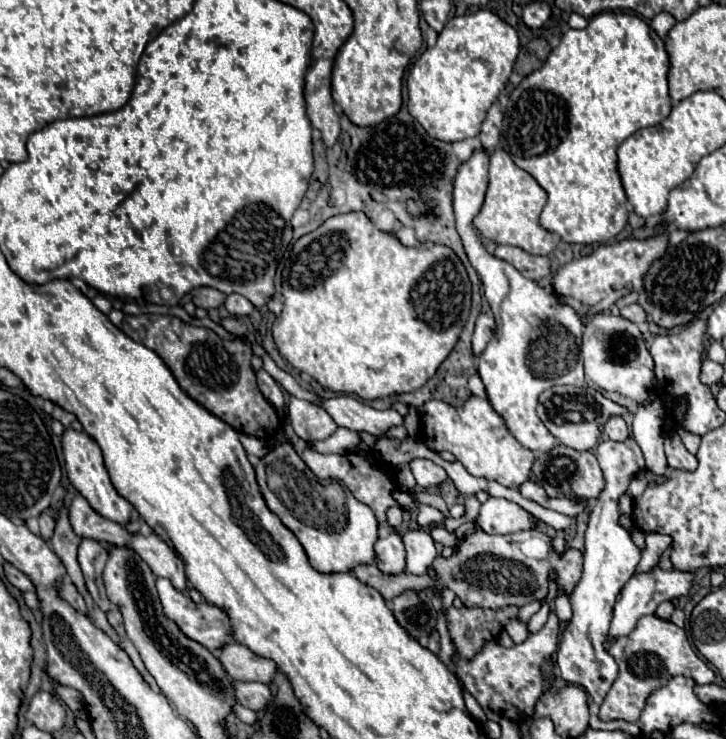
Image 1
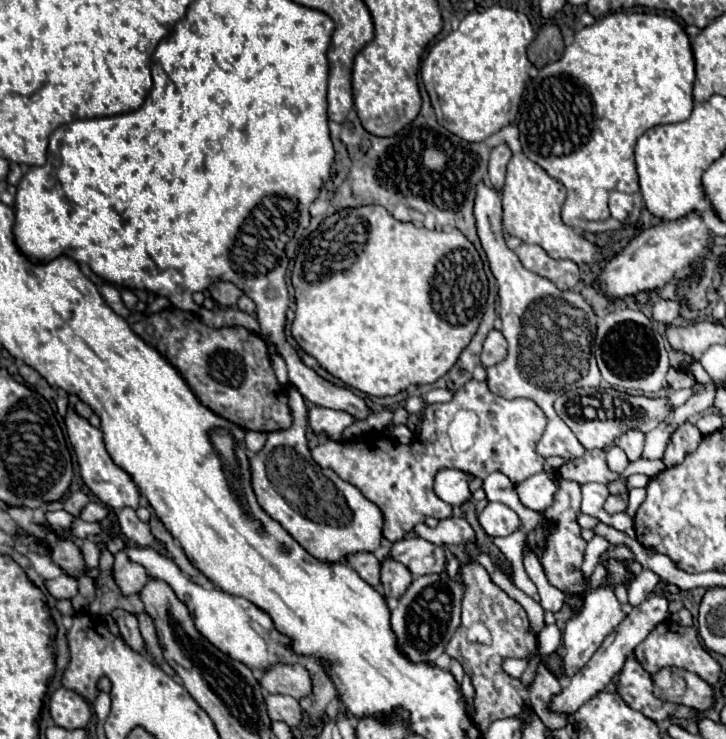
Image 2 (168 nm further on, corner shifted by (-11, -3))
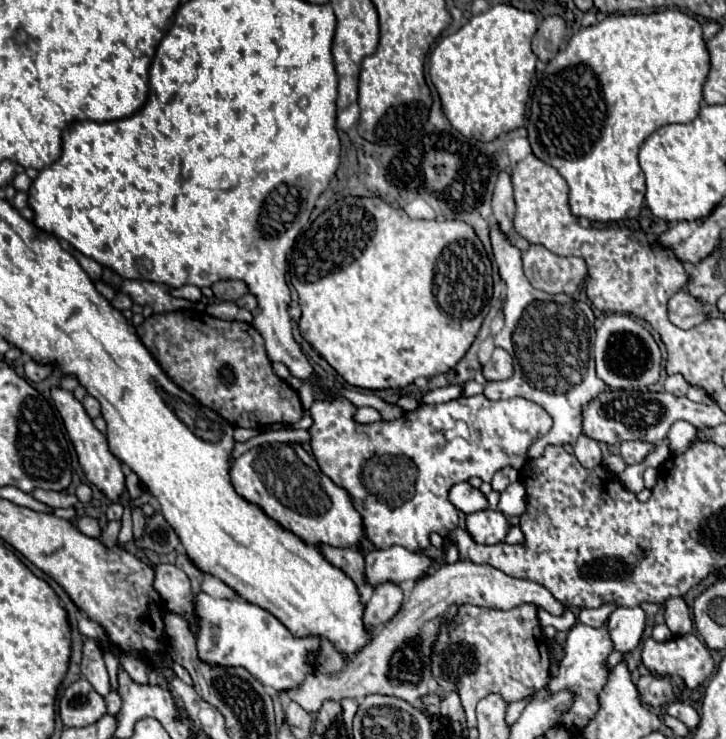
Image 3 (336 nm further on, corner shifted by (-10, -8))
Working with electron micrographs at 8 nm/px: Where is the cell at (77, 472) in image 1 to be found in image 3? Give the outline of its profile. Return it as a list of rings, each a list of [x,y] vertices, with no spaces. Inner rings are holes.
[[[51,387],[51,397],[55,401],[55,407],[57,411],[61,413],[63,417],[63,423],[65,423],[65,429],[69,433],[69,439],[77,451],[77,457],[79,457],[79,463],[87,475],[87,479],[99,487],[109,499],[117,501],[125,489],[125,475],[121,471],[121,463],[119,459],[109,451],[109,445],[107,445],[107,437],[93,425],[93,421],[89,419],[89,415],[85,413],[83,405],[73,397],[71,391],[65,391],[61,387]]]

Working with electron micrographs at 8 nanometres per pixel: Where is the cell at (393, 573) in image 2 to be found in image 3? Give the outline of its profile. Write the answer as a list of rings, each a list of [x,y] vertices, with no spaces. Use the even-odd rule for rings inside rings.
[[[383,583],[383,585],[375,587],[373,597],[365,605],[365,615],[363,615],[365,629],[373,633],[385,621],[395,617],[395,613],[401,607],[401,601],[403,601],[403,591],[401,591],[399,585],[395,585],[395,583]]]

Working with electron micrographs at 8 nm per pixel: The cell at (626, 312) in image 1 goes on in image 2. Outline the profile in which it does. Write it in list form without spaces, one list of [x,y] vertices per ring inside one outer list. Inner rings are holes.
[[[656,300],[652,304],[652,320],[668,324],[674,318],[680,316],[678,310],[680,310],[680,302],[678,300]]]

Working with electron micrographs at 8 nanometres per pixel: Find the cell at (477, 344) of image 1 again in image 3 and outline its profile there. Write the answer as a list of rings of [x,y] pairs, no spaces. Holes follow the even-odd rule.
[[[495,349],[487,367],[483,367],[483,377],[487,381],[501,381],[513,375],[513,359],[507,351]]]

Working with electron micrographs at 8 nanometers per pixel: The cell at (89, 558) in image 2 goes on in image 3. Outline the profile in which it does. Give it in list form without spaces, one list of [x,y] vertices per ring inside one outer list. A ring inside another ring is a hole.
[[[77,517],[75,525],[77,525],[77,529],[79,529],[81,533],[85,533],[85,535],[89,535],[89,537],[101,535],[99,523],[97,523],[97,519],[93,519],[93,517]]]

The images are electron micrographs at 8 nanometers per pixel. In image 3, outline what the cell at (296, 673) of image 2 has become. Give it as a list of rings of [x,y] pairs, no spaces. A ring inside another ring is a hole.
[[[457,561],[455,565],[445,563],[441,569],[415,583],[409,601],[391,621],[387,621],[387,625],[373,633],[369,643],[350,656],[347,669],[331,675],[313,671],[307,675],[303,687],[287,691],[285,695],[297,701],[307,713],[317,713],[327,697],[353,697],[361,701],[367,693],[381,693],[409,701],[431,719],[433,715],[423,703],[423,697],[429,693],[427,683],[431,679],[431,645],[443,619],[453,617],[463,603],[483,603],[483,607],[491,609],[513,609],[523,603],[533,603],[551,615],[563,615],[567,611],[567,607],[557,601],[549,589],[535,581],[509,577],[491,565],[471,565],[469,561]]]

